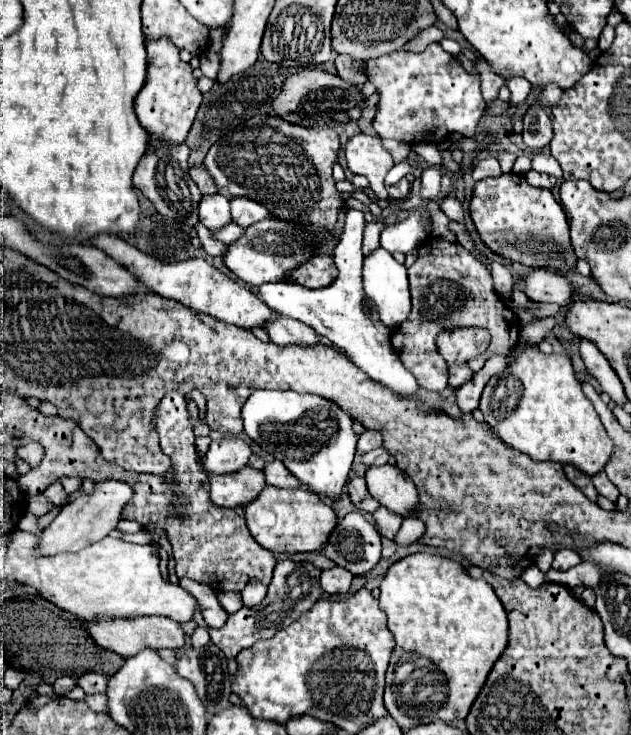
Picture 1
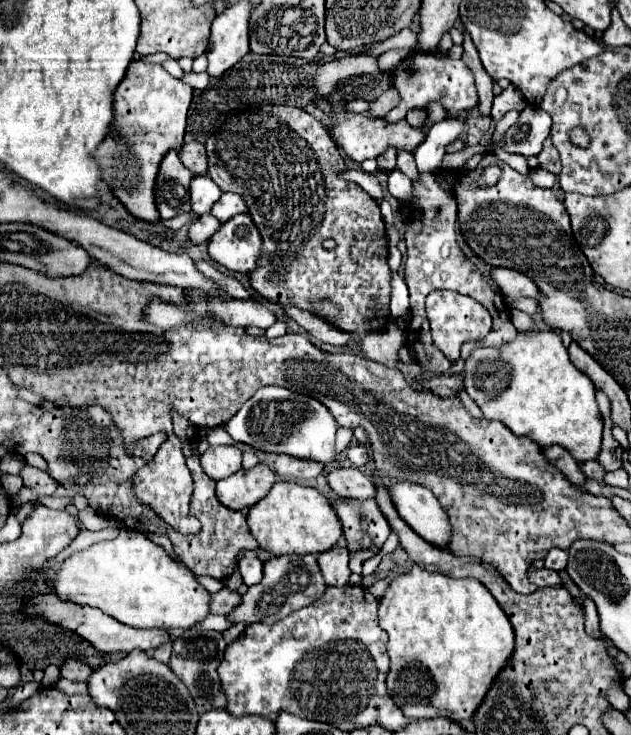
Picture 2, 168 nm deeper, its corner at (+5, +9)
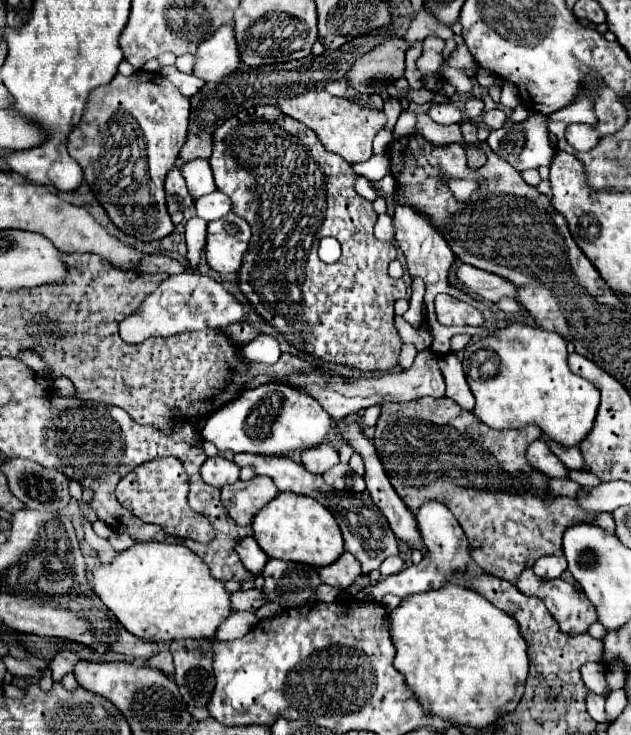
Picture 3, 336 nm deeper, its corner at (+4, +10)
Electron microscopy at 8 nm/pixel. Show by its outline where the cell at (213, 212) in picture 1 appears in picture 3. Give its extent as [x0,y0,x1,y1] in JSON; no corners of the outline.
[180,160,216,200]

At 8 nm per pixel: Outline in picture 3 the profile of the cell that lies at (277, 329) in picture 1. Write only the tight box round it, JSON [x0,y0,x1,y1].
[120,270,246,344]

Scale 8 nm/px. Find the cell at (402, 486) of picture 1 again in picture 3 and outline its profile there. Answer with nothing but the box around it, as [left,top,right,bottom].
[358,502,470,602]

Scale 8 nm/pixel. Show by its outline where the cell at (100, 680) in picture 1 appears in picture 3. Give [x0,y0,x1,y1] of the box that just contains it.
[50,650,78,682]

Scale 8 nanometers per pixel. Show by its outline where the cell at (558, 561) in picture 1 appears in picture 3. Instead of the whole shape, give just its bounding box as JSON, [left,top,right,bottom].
[532,552,566,580]

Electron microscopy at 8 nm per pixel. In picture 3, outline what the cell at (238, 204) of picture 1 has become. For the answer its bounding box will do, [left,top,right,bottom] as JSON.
[194,190,232,222]

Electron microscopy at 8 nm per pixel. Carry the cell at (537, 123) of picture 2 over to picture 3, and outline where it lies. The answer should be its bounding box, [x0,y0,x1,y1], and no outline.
[488,112,554,172]

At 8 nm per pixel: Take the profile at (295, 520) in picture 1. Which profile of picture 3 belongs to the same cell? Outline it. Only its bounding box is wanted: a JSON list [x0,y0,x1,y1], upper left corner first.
[252,492,344,566]

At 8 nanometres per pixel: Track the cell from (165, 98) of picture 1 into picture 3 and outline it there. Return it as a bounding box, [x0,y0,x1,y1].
[68,76,190,240]

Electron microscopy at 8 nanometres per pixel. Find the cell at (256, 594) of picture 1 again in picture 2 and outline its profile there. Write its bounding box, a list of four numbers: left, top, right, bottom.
[239,551,263,585]

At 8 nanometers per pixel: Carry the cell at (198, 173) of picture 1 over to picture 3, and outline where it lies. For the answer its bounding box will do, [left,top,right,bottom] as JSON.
[180,134,212,162]

